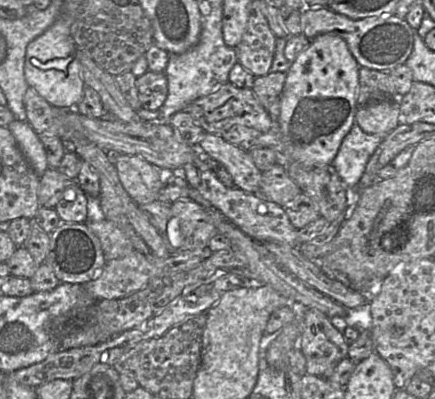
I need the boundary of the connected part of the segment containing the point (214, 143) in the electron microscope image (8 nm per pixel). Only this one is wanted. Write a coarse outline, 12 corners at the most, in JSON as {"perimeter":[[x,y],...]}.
{"perimeter":[[203,134],[198,149],[220,162],[237,188],[259,192],[262,172],[248,151]]}

